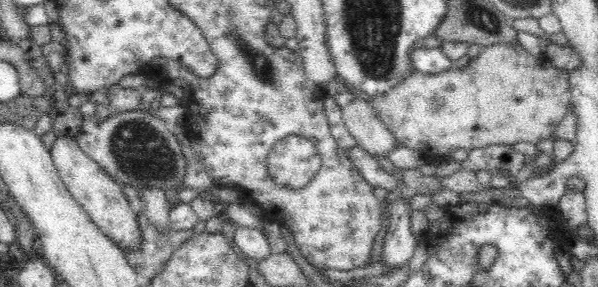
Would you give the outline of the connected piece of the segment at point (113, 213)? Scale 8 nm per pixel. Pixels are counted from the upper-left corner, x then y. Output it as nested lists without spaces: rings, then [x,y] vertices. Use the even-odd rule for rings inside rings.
[[[56,135],[54,144],[49,150],[53,163],[71,192],[73,199],[90,215],[94,224],[121,248],[138,248],[140,246],[140,227],[136,223],[136,214],[128,203],[124,189],[102,167],[88,157],[75,137]]]

